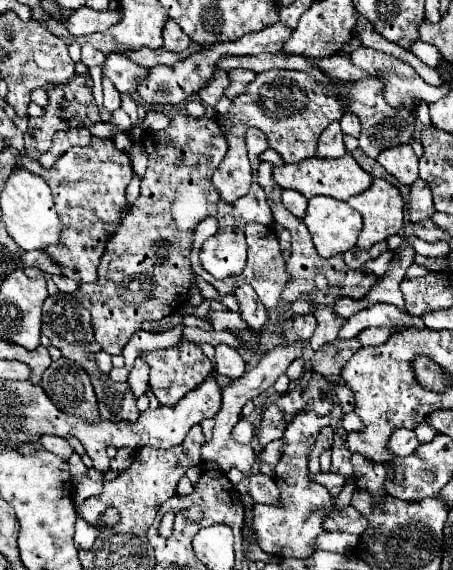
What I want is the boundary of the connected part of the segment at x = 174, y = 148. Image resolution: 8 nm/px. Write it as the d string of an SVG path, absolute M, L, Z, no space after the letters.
M174 116L170 126L160 132L146 130L142 134L142 144L148 152L148 170L142 178L140 196L134 202L134 206L128 210L126 218L122 220L120 228L116 230L116 236L110 238L102 262L98 266L98 280L94 284L82 284L74 298L88 308L92 314L92 328L94 328L94 340L102 346L108 354L120 354L126 342L142 328L142 322L146 320L162 320L176 312L188 298L190 290L190 248L192 248L192 230L198 226L200 220L206 216L214 216L220 220L222 228L232 230L234 246L246 244L244 238L244 226L248 222L258 222L270 226L274 222L270 206L266 202L264 188L252 180L250 192L236 200L234 204L228 204L220 198L218 190L212 186L212 174L218 168L218 164L224 160L224 154L228 152L228 142L224 134L220 134L220 126L216 126L214 118L192 118L192 116Z

